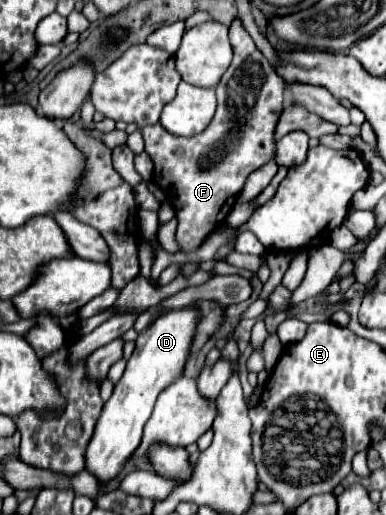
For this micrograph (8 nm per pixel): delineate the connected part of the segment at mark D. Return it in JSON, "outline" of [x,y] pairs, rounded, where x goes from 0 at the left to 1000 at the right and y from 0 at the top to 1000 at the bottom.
{"outline":[[[482,594],[415,614],[394,633],[363,645],[352,660],[352,680],[332,699],[311,742],[295,750],[285,777],[269,784],[238,854],[228,858],[228,874],[218,878],[218,913],[249,920],[254,940],[275,944],[285,932],[295,932],[363,866],[373,823],[399,796],[409,765],[472,730],[472,715],[482,707],[513,621],[518,602],[508,602],[503,594]]]}

